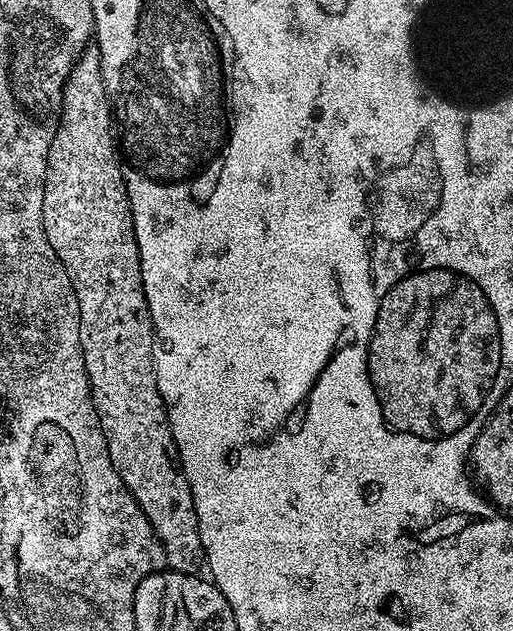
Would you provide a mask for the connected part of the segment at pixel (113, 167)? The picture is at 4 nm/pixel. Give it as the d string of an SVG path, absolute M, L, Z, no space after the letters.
M80 57L72 65L71 73L63 83L59 127L49 148L47 175L43 181L43 227L49 244L53 244L53 252L67 270L67 278L79 301L79 335L85 356L85 372L89 376L91 399L103 426L109 460L113 460L117 476L121 476L141 512L145 512L157 540L163 545L167 566L174 573L191 576L205 562L199 521L189 480L179 464L179 449L167 423L167 409L157 388L155 365L151 363L155 329L143 291L133 212L123 179L124 167L117 149L117 134L113 129L113 107L107 97L98 57L87 57Z

